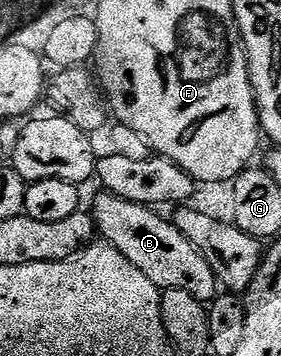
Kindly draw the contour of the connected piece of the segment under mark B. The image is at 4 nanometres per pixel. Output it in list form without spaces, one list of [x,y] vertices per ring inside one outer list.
[[[105,191],[99,194],[92,208],[97,236],[105,244],[116,247],[132,267],[140,267],[140,271],[144,271],[144,275],[148,275],[160,290],[188,291],[188,295],[196,295],[196,299],[204,303],[219,296],[220,286],[212,267],[208,267],[204,255],[200,255],[200,251],[196,251],[180,231],[176,231],[173,220],[166,218],[165,221],[158,214],[161,212],[149,205],[128,203]]]

